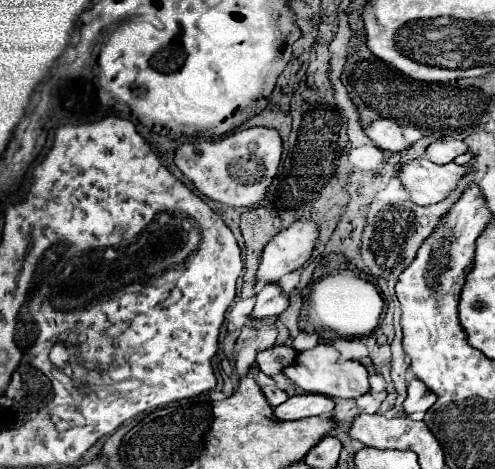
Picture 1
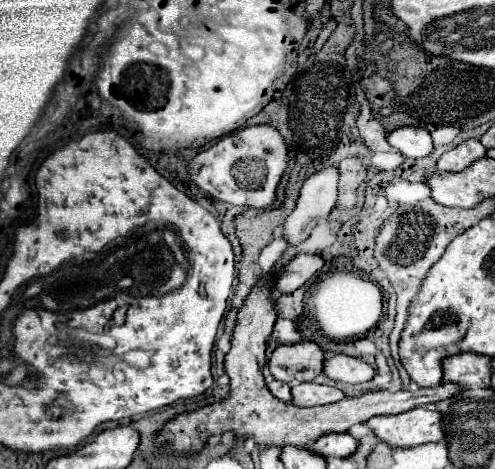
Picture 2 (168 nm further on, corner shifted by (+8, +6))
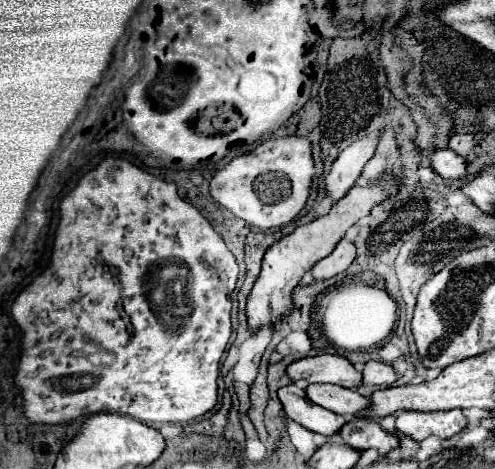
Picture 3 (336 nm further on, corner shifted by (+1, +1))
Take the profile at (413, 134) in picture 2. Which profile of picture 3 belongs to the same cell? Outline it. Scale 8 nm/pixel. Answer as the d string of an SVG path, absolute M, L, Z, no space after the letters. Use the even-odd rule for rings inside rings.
M437 149L431 157L431 167L445 179L465 179L467 177L467 161L451 149Z

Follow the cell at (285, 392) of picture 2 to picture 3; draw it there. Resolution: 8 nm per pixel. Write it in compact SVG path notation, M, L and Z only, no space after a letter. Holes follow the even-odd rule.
M295 383L279 389L279 401L283 405L283 413L291 421L325 437L337 435L345 425L345 417L311 403L305 395L305 389L297 387Z

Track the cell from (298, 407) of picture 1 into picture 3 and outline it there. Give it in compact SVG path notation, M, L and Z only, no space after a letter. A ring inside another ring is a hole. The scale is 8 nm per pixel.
M331 383L309 385L307 397L313 403L317 403L329 411L343 415L345 419L361 415L371 405L371 401L367 397L359 395L357 391L341 387L341 385L331 385Z

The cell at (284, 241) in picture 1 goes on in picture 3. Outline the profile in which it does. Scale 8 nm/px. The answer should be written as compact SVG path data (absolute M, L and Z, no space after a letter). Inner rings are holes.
M383 131L377 133L369 133L365 137L359 137L355 143L351 143L333 163L331 173L325 179L325 187L327 187L327 195L333 201L339 201L343 195L347 195L347 191L355 185L355 181L359 179L365 163L373 157L379 137Z

